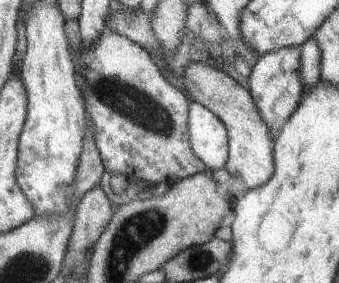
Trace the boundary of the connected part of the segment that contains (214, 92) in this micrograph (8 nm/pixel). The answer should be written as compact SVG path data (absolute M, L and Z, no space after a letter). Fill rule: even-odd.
M192 63L179 84L192 102L200 103L217 115L227 128L227 163L223 167L230 175L236 175L246 189L263 186L271 179L273 171L271 130L259 114L250 92L226 75L206 63Z

